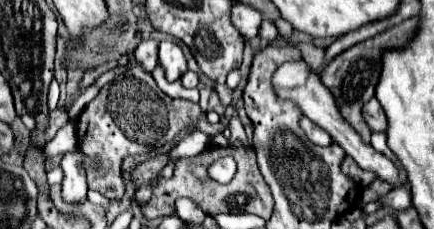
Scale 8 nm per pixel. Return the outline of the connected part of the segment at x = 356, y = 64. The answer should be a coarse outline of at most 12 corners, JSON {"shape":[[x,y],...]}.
{"shape":[[415,17],[353,45],[321,71],[341,117],[369,143],[361,117],[381,53],[403,47]]}

